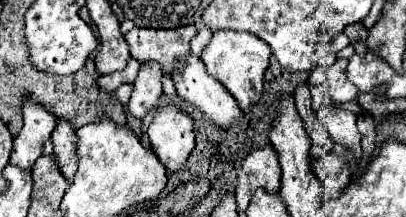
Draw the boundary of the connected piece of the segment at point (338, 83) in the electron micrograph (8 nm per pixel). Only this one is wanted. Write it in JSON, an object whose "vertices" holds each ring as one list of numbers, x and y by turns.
{"vertices":[[338,58,328,70,328,94,339,103,352,102,358,96,358,88,346,78,348,58]]}

